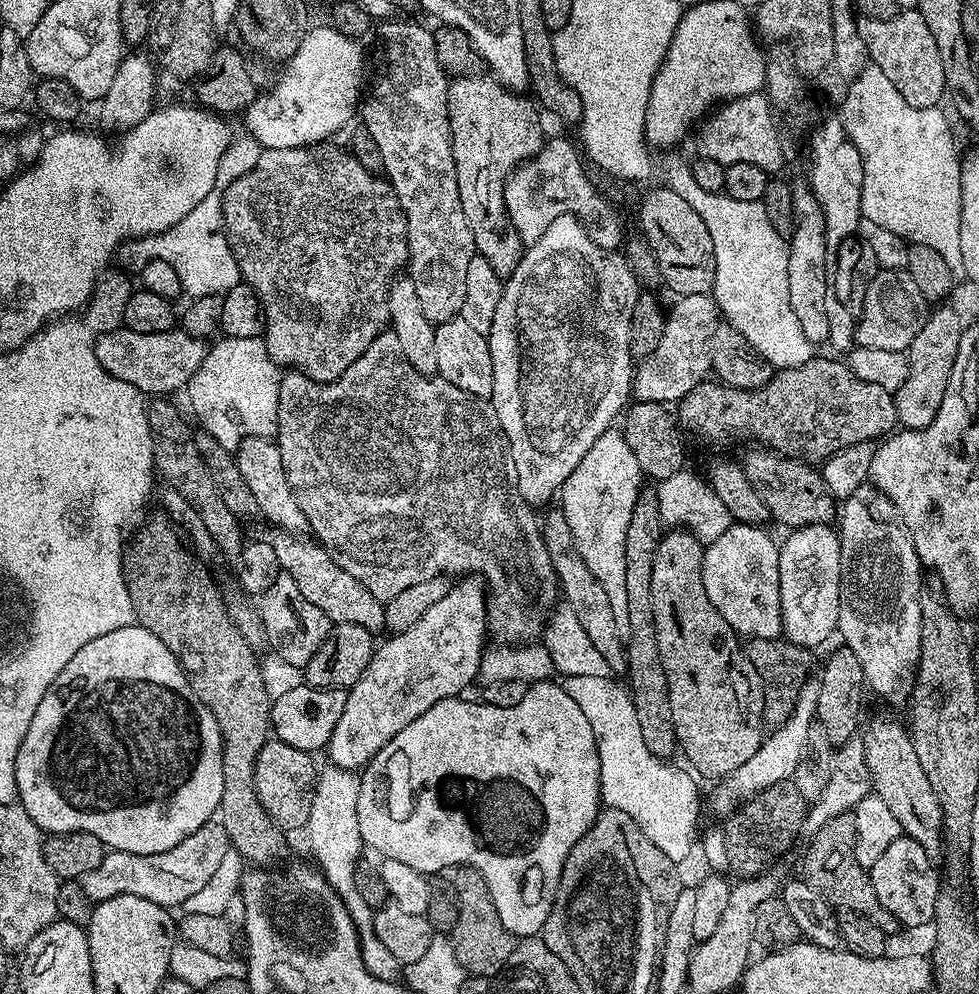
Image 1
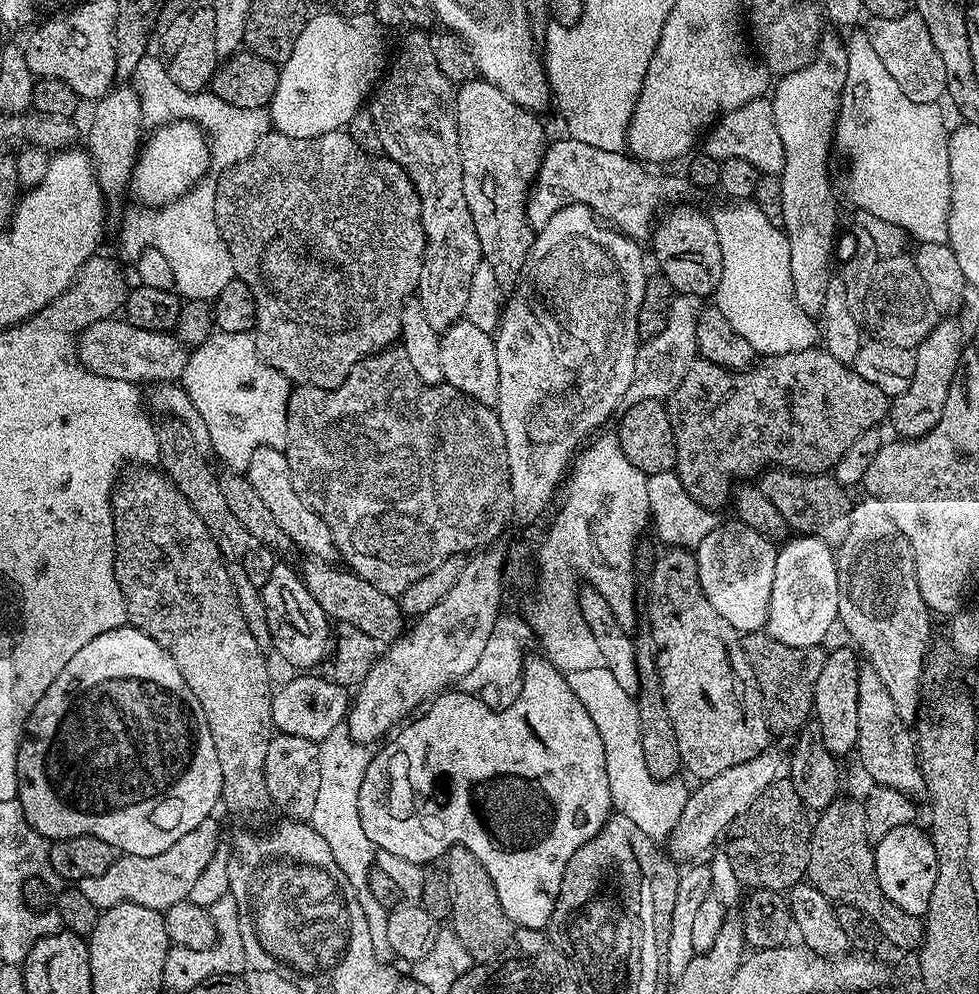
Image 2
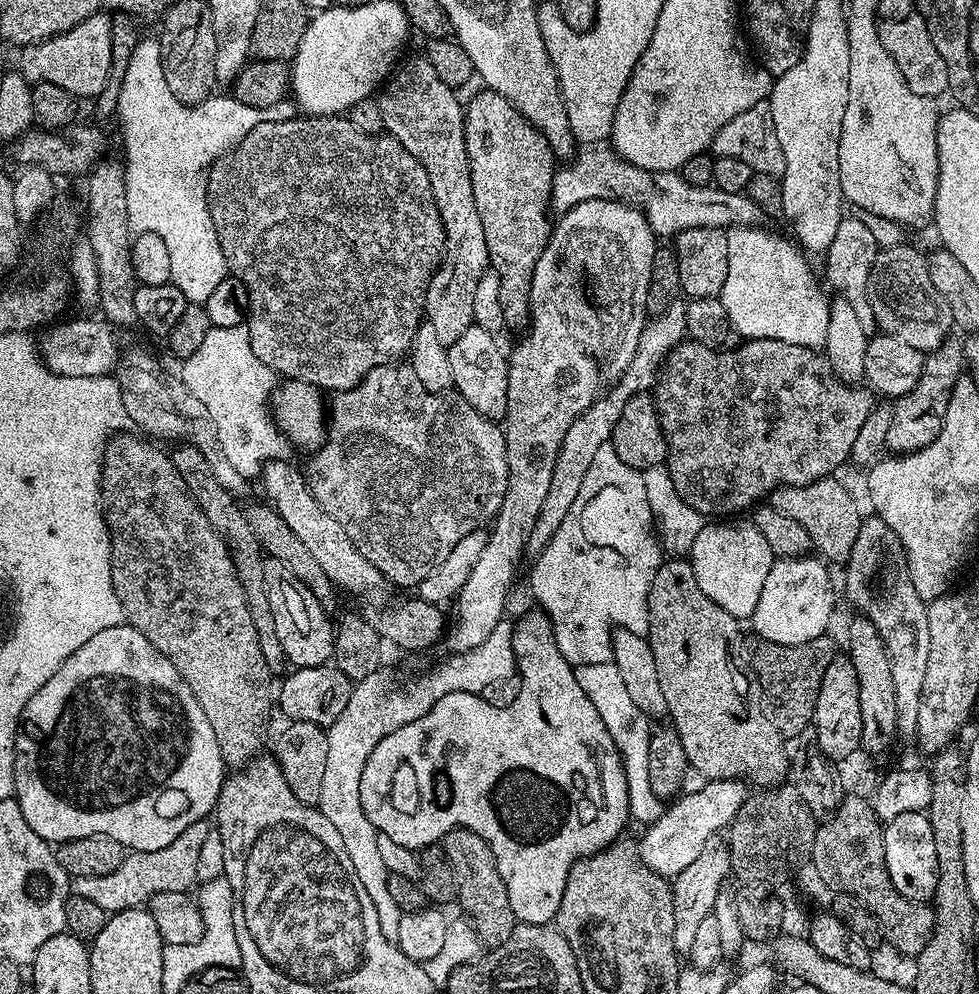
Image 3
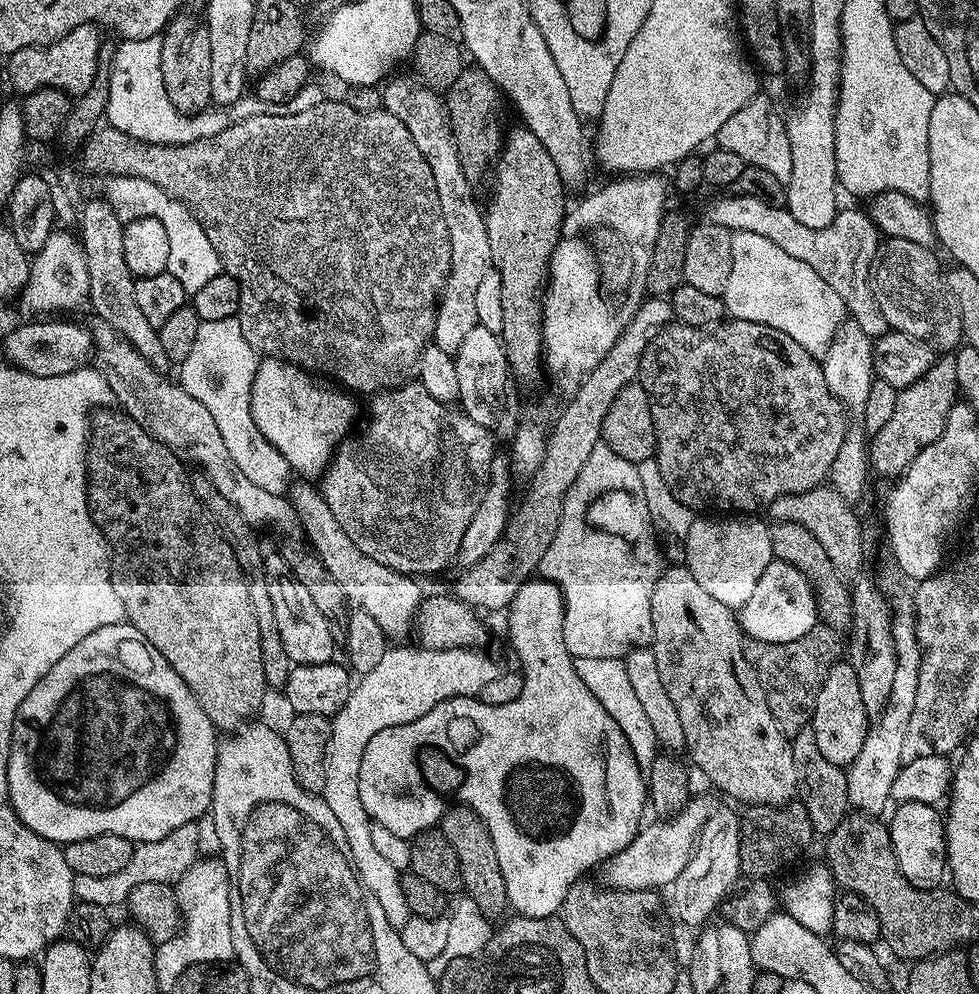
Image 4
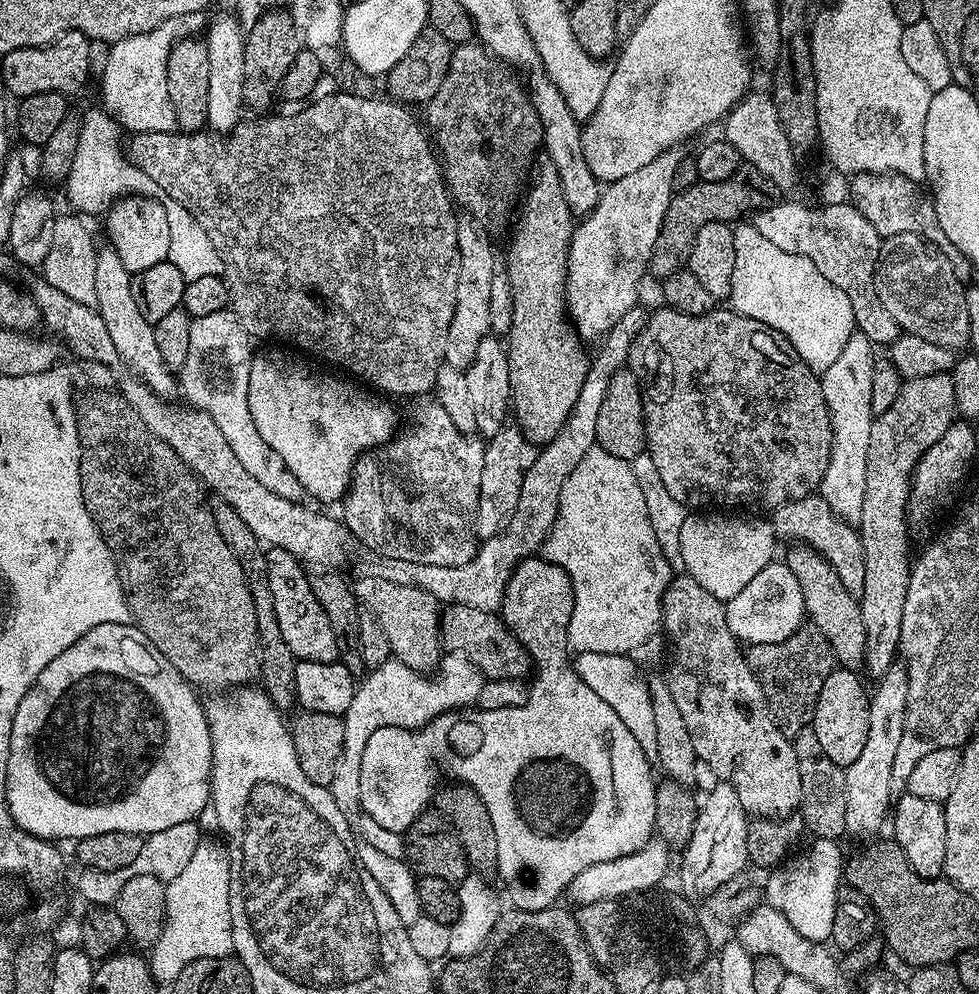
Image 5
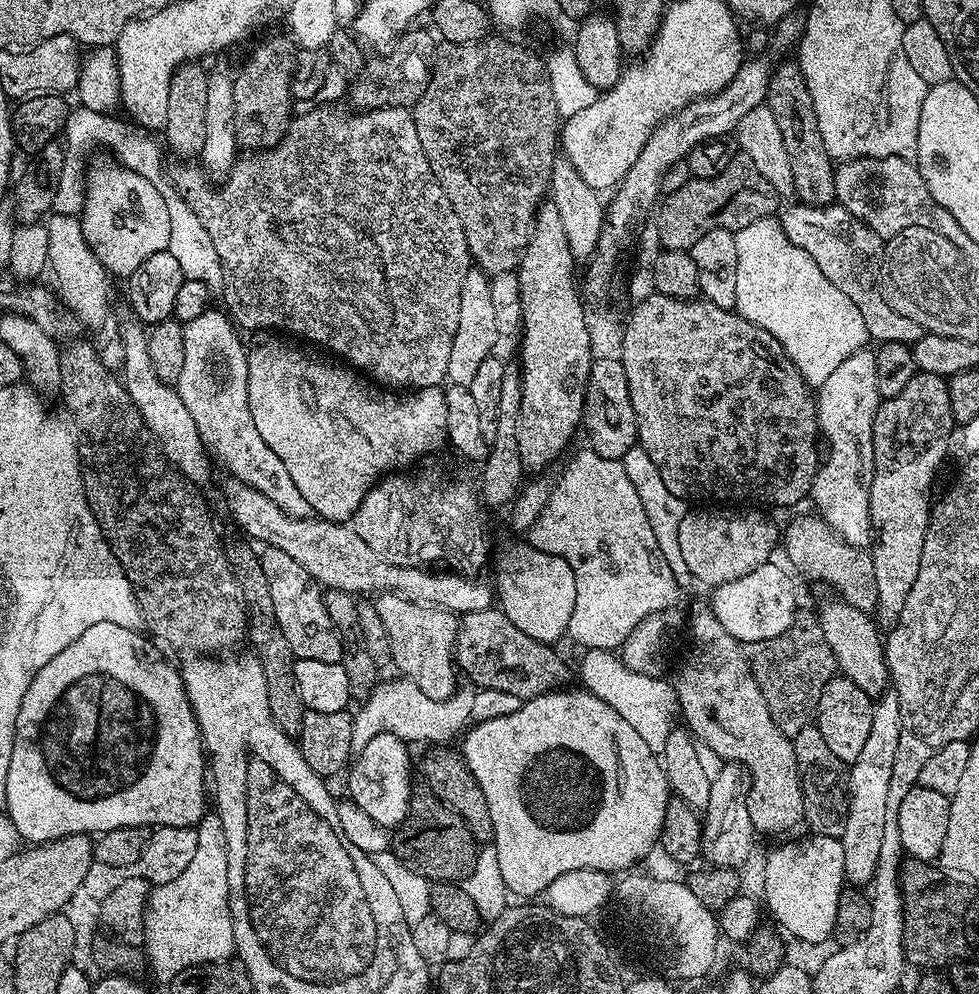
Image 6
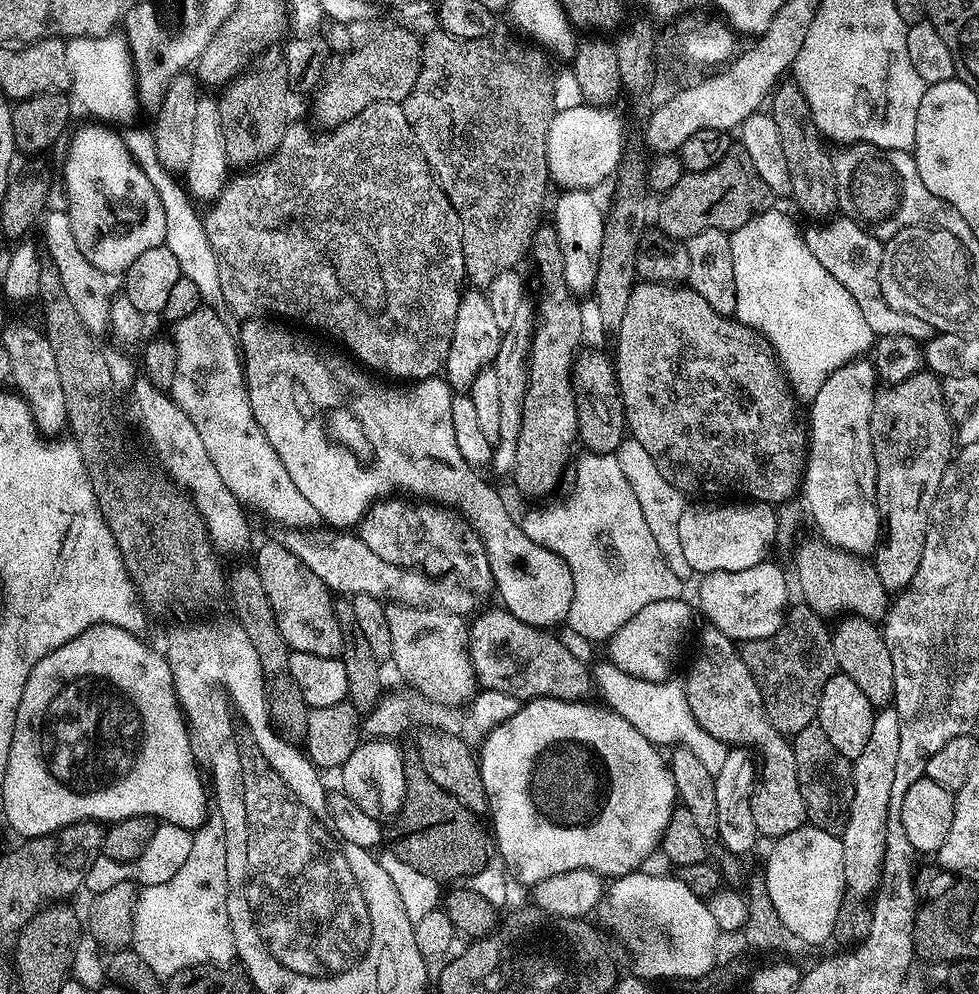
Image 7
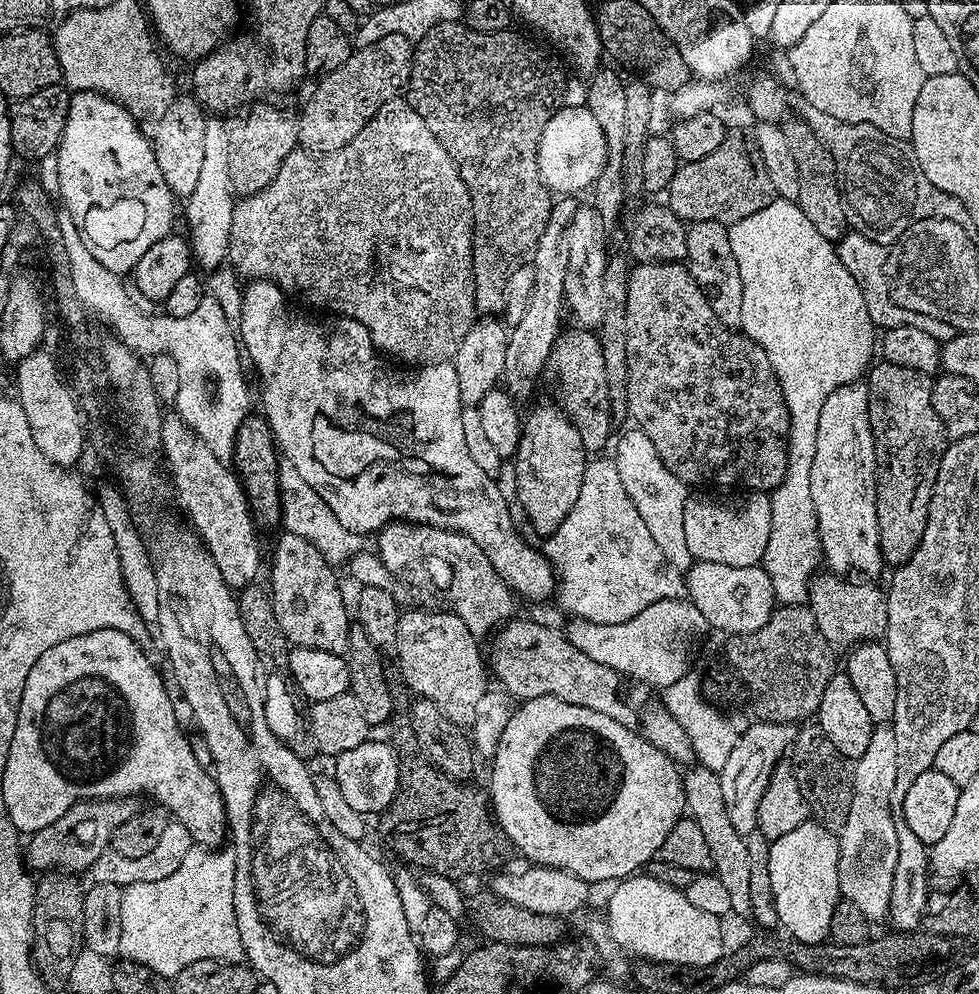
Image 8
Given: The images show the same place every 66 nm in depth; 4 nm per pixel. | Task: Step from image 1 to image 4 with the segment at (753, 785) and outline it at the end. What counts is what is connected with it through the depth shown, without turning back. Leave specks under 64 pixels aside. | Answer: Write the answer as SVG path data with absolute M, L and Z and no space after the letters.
M693 795L677 816L657 819L657 824L645 823L621 852L604 861L603 883L622 890L664 890L675 884L678 874L686 870L702 826L706 826L713 811L714 805L706 797Z

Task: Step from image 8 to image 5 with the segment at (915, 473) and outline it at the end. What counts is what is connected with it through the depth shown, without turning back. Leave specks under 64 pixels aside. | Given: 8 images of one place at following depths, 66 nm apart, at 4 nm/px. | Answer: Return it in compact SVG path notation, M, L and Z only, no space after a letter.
M949 373L931 374L929 377L914 377L905 379L904 384L900 388L898 398L894 398L894 406L890 406L890 410L886 410L881 416L875 417L870 426L870 444L869 452L866 454L866 492L863 495L862 514L858 521L858 531L860 533L860 541L862 542L862 554L866 558L866 582L864 590L859 597L860 609L862 610L862 626L866 626L866 650L864 651L863 671L868 671L873 678L879 678L886 674L886 670L890 670L892 664L897 663L898 649L900 647L900 635L902 634L902 606L906 606L906 590L908 589L908 577L910 575L910 558L908 560L908 520L910 521L910 501L912 498L912 475L916 473L916 467L921 458L926 454L926 450L930 450L930 446L934 446L934 442L938 442L938 438L942 438L942 434L946 434L946 430L957 419L956 403L954 402L954 382Z

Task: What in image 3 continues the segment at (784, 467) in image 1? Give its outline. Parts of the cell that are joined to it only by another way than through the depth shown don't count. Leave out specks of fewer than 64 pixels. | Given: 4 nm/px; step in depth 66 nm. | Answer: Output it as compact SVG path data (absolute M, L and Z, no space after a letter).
M836 478L815 480L806 486L784 486L775 488L770 494L770 507L785 512L794 522L802 522L806 526L806 534L810 534L813 549L825 561L847 561L850 550L854 550L854 540L858 538L858 530L862 523L860 508L852 497L852 492Z

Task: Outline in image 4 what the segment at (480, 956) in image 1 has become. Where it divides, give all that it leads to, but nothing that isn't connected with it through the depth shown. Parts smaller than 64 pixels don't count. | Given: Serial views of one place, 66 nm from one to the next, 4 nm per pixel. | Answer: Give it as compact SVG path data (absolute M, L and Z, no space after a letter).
M455 806L443 813L438 821L438 831L444 835L446 842L454 850L460 867L460 882L463 891L482 910L482 914L489 918L503 917L509 907L506 894L506 882L502 878L502 870L498 866L498 854L494 854L494 842L478 814L473 808Z

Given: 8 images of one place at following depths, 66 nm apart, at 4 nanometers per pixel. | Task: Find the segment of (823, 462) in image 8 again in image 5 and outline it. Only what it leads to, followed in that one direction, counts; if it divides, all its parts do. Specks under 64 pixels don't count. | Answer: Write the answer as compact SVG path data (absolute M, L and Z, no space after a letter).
M853 333L833 365L821 373L820 385L831 412L832 450L826 474L818 492L823 500L844 520L859 521L863 495L866 492L866 454L869 452L870 426L875 416L871 403L873 366L876 361L873 344L865 335Z

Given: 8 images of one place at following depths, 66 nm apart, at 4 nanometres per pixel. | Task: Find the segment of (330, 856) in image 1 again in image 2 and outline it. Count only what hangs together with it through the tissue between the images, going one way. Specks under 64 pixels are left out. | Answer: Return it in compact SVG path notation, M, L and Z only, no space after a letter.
M347 731L331 732L320 746L320 781L318 782L318 799L314 801L314 810L310 823L322 838L326 838L326 846L334 854L334 862L346 874L350 886L354 886L356 896L360 900L362 910L370 926L370 938L374 942L374 950L382 958L393 955L392 943L388 937L388 914L390 908L378 902L370 890L370 874L376 863L376 848L366 838L366 830L362 830L362 818L358 814L358 794L362 786L362 778L368 769L370 752L365 745L356 743Z

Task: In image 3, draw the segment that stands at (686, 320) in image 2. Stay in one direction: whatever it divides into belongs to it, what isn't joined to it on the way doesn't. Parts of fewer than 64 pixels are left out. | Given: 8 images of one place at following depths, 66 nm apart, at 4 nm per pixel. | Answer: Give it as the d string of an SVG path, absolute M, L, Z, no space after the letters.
M680 302L671 304L667 310L649 319L640 335L634 358L627 370L621 374L619 381L611 385L599 400L594 401L574 421L570 430L566 430L566 438L562 438L562 446L554 462L554 478L550 478L550 490L546 490L546 500L542 502L540 516L537 517L534 528L528 535L526 552L529 557L539 556L540 551L554 538L554 530L562 526L562 518L566 518L570 506L574 506L574 498L578 498L582 478L586 478L586 470L590 470L590 462L594 462L594 454L598 454L598 450L602 450L602 446L611 441L612 431L618 418L622 416L626 402L630 402L630 398L636 393L648 392L655 385L662 368L662 361L685 339L687 330L684 304Z

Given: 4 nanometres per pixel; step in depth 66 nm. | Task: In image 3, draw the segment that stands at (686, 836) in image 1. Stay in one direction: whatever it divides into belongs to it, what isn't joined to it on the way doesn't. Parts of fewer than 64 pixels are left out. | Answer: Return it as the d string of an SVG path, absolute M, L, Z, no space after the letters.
M590 662L575 665L578 686L594 702L594 710L598 710L598 718L606 722L606 730L610 730L610 738L614 738L616 749L620 752L620 760L624 763L626 786L628 787L628 810L633 821L641 820L644 826L652 824L658 815L659 798L650 790L650 770L646 753L650 750L649 717L634 706L634 698L626 691L626 686L618 671L618 666L612 662Z

